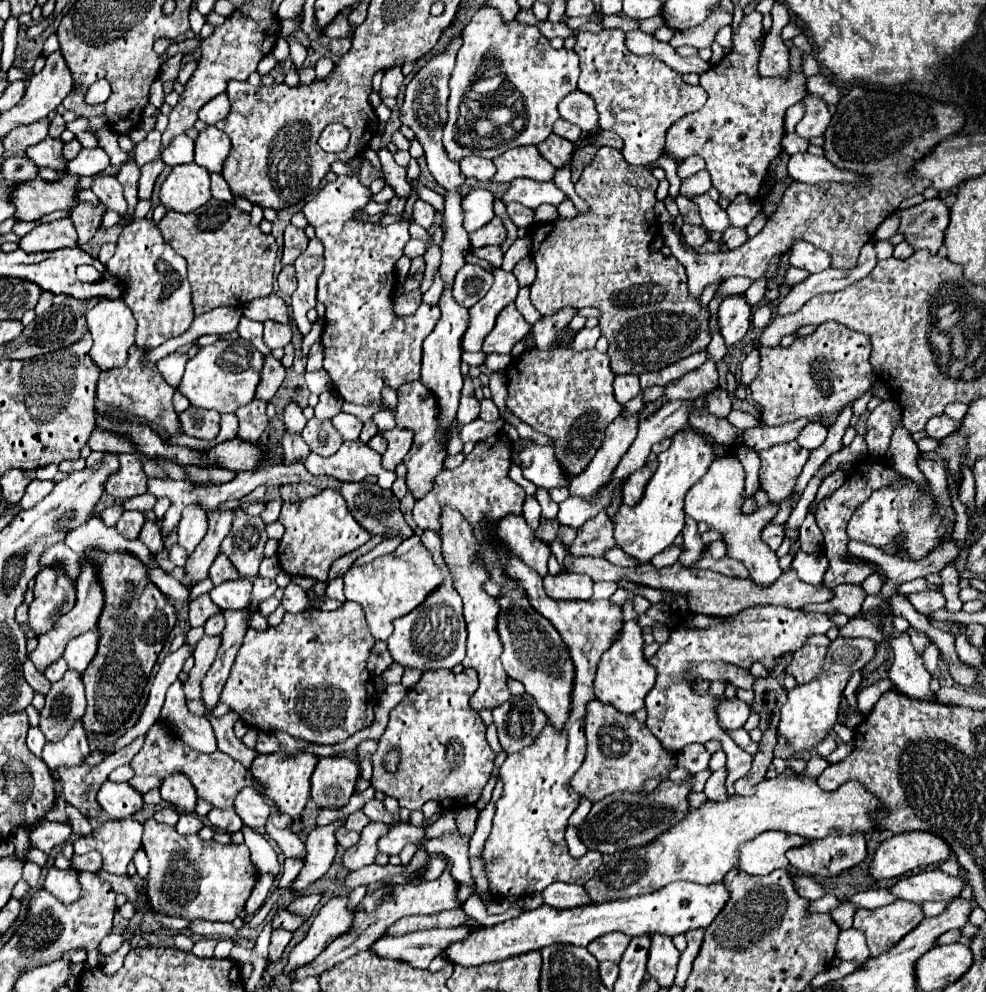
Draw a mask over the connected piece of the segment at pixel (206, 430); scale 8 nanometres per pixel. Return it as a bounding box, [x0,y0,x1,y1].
[180,406,220,440]

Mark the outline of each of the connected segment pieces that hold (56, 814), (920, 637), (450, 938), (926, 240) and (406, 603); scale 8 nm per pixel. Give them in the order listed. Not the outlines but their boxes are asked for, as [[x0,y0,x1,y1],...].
[[40,768,70,824],[908,626,928,652],[370,926,470,970],[898,200,948,252],[342,544,444,640]]

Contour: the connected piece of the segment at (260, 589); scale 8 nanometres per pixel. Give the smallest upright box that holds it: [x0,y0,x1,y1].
[252,578,278,602]

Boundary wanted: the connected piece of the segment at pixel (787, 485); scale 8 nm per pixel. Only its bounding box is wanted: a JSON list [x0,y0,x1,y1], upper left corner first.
[758,442,810,502]

